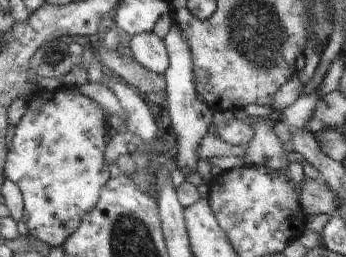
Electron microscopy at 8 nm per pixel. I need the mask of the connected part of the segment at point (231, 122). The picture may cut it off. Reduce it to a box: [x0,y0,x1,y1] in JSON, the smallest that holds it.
[211,111,254,146]

